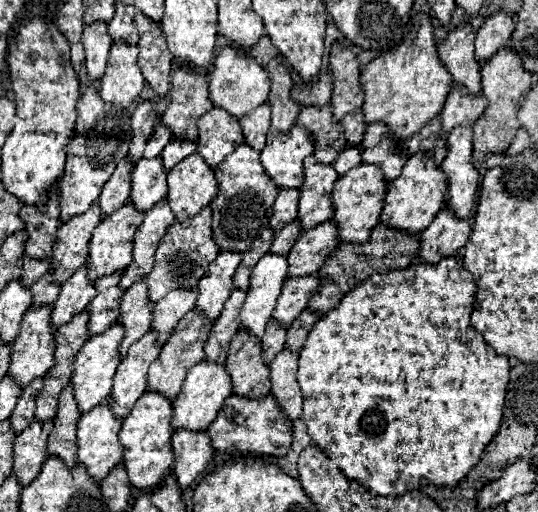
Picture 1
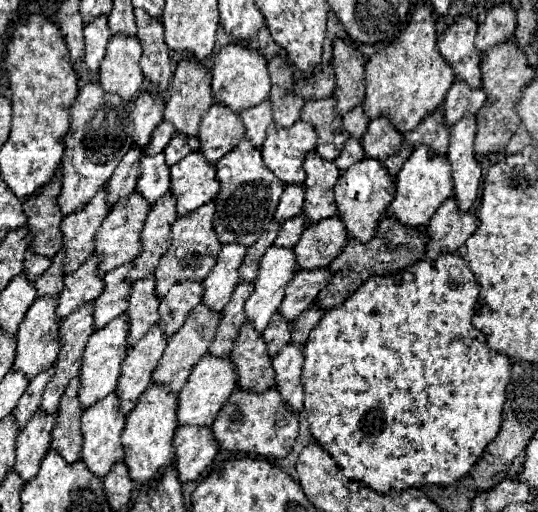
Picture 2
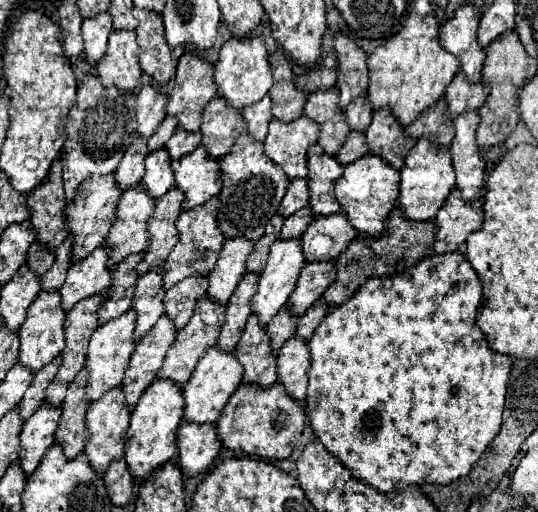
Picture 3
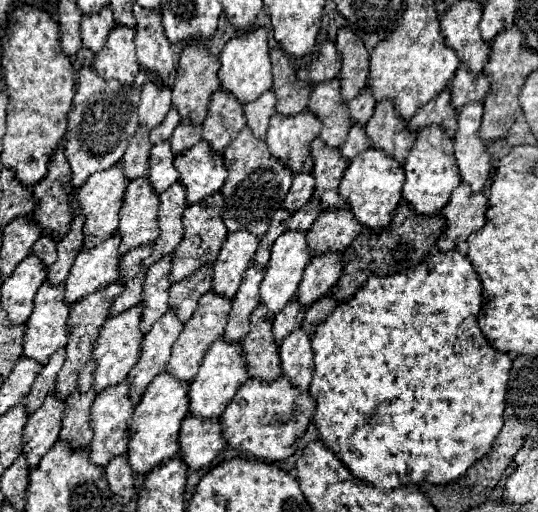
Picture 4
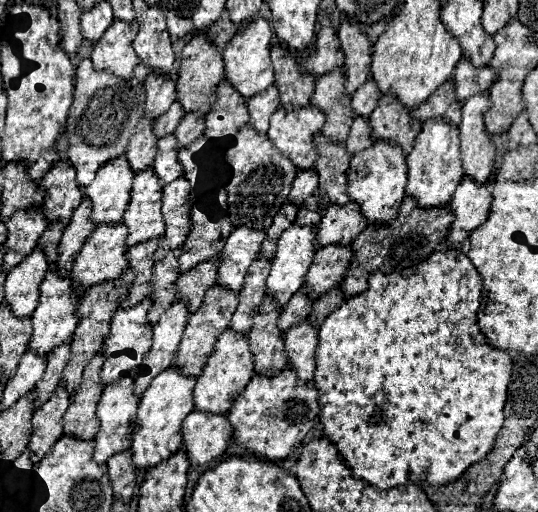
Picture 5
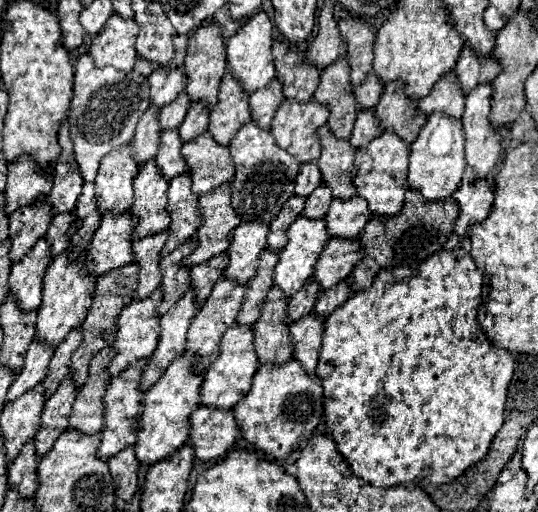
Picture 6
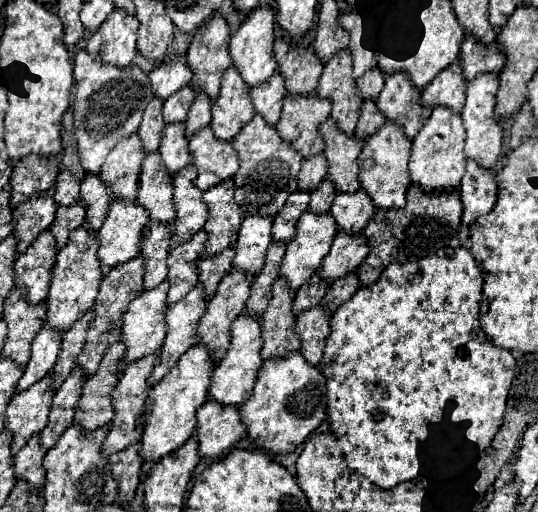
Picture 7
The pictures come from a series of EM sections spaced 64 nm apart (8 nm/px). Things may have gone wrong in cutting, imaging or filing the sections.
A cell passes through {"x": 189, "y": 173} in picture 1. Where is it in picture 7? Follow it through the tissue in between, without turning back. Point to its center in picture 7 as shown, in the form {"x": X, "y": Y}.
{"x": 217, "y": 161}

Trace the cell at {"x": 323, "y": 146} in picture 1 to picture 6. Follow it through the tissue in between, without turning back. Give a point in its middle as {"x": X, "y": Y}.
{"x": 335, "y": 91}

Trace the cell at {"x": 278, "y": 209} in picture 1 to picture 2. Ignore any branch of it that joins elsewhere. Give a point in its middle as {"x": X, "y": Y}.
{"x": 292, "y": 201}

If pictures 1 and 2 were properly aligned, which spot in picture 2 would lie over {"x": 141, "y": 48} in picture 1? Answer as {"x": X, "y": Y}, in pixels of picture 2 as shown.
{"x": 141, "y": 48}

